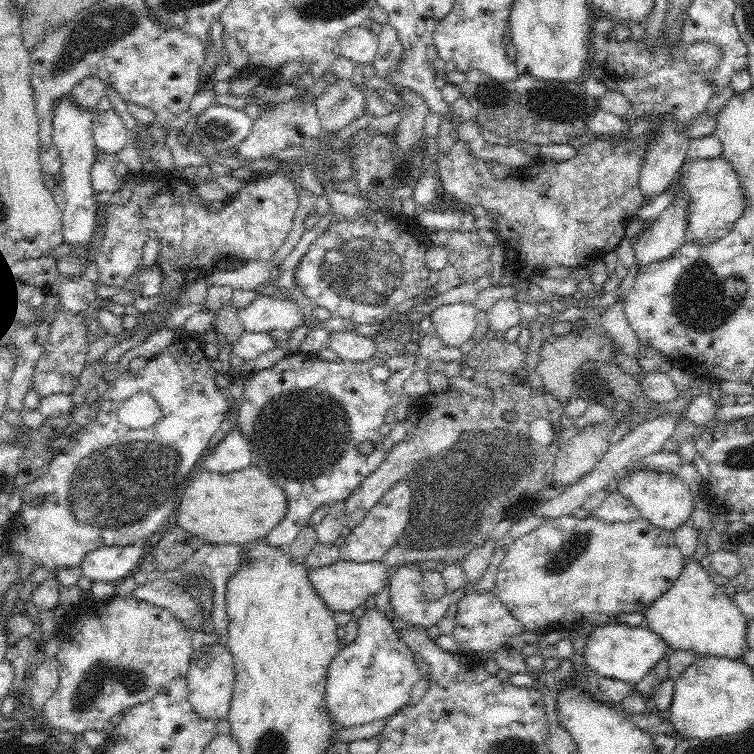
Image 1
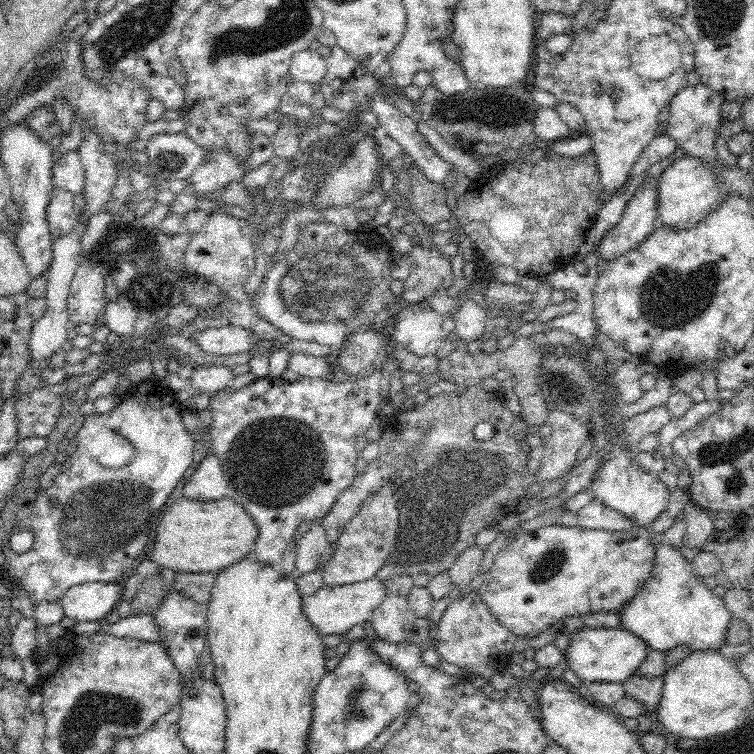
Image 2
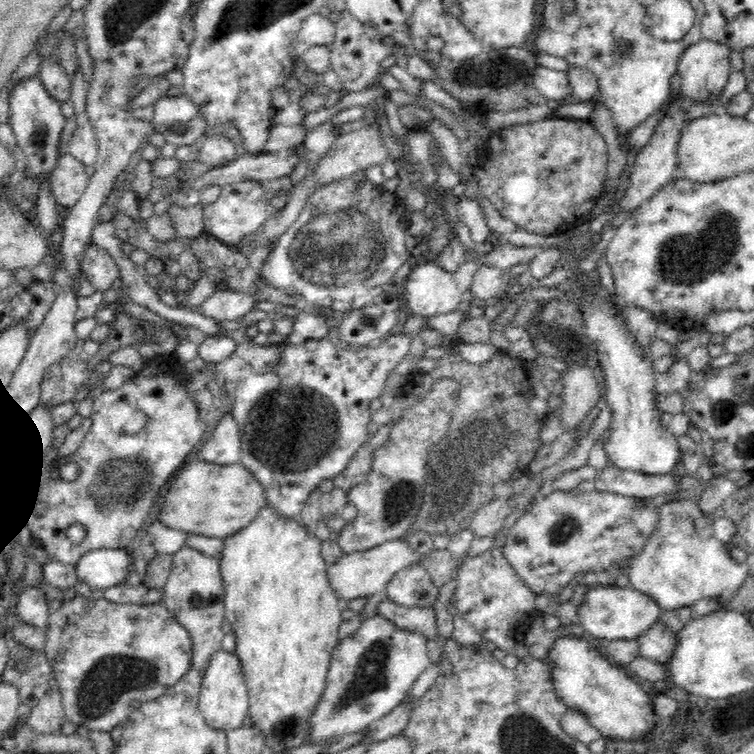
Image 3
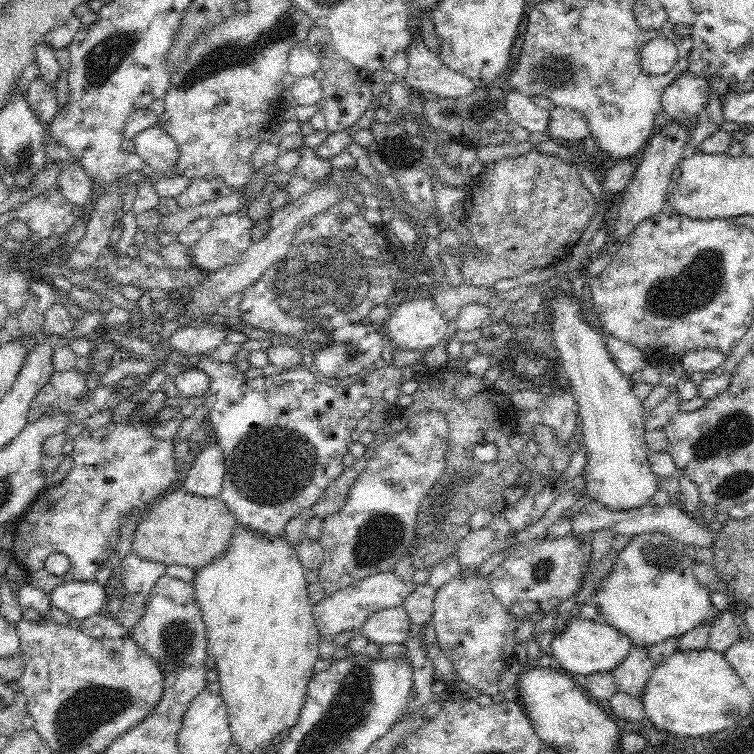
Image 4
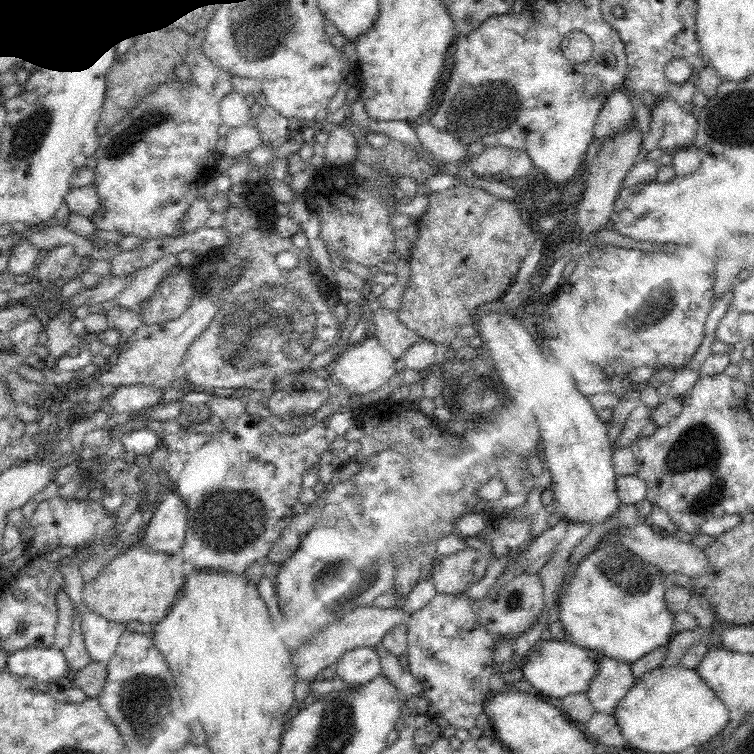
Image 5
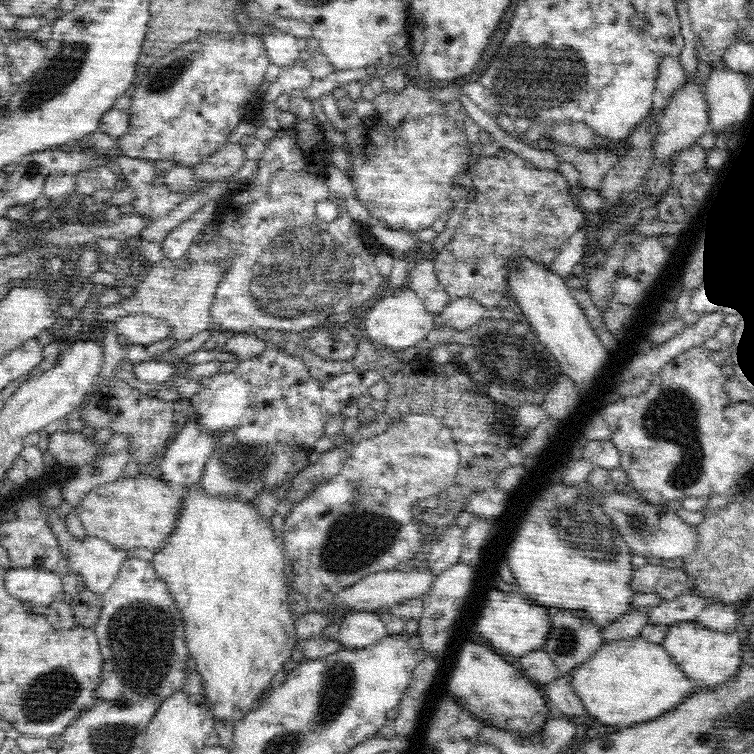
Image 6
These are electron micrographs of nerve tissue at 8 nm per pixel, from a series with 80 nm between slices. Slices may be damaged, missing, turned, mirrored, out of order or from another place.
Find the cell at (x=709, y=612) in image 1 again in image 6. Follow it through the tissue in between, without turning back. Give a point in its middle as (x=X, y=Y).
(x=565, y=553)

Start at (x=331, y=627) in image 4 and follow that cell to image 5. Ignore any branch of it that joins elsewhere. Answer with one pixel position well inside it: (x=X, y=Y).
(x=365, y=628)

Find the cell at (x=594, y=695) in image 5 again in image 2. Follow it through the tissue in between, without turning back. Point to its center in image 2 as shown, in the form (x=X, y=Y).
(x=648, y=691)

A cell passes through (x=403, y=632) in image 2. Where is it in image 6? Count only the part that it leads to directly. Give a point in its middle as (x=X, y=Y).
(x=360, y=629)

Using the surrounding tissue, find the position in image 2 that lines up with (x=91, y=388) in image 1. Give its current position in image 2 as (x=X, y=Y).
(x=65, y=428)

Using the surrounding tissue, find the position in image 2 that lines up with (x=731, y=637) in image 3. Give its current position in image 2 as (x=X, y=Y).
(x=711, y=676)

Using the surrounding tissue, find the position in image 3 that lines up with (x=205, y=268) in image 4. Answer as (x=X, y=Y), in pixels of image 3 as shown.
(x=220, y=235)

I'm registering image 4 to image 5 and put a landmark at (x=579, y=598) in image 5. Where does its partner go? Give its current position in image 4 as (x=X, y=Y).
(x=605, y=573)

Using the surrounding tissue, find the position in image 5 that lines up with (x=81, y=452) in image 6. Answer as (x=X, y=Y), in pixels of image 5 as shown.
(x=68, y=526)

